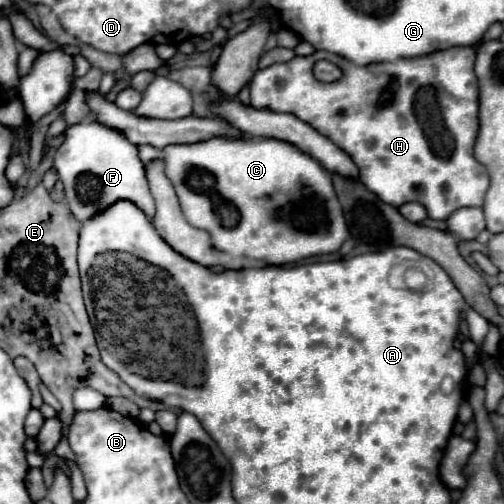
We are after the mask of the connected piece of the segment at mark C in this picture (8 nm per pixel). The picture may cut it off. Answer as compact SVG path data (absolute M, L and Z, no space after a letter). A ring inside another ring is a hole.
M212 138L198 144L164 148L166 176L180 200L186 220L206 230L212 244L232 256L248 256L268 264L292 264L310 256L338 252L348 238L342 206L332 186L332 174L312 156L280 140L226 140ZM302 196L318 196L326 204L328 228L306 232L296 230L282 214ZM228 204L228 206L226 206Z

